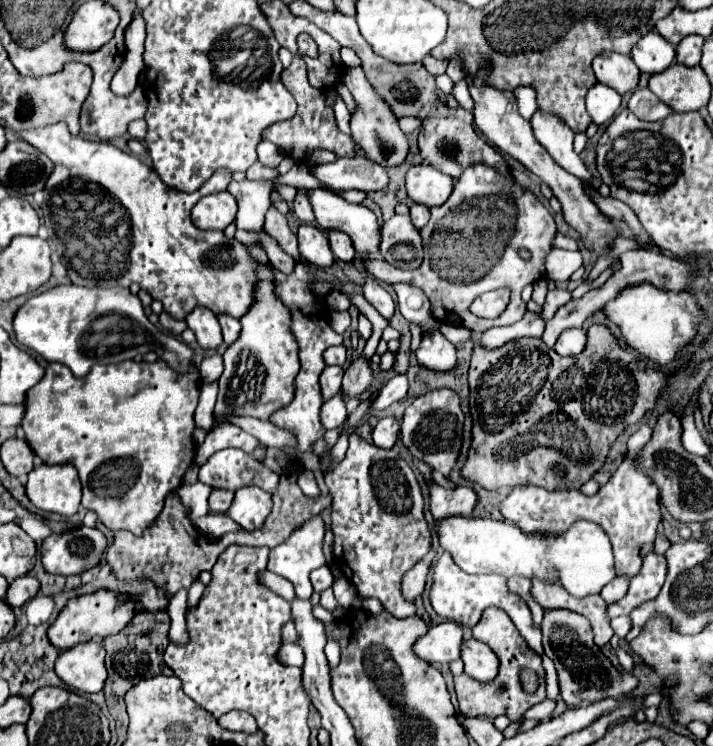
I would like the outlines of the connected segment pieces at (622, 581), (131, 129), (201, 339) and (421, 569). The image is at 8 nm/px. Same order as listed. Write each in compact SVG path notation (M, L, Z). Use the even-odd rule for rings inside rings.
M614 578L610 584L606 584L602 588L602 598L606 602L614 602L614 600L620 600L624 594L626 594L626 588L628 588L628 578Z
M144 118L137 119L132 121L132 124L128 126L128 134L132 136L132 138L136 138L136 140L142 140L147 133L147 124Z
M198 306L188 318L186 318L188 328L196 334L196 342L204 350L214 350L222 344L222 332L220 332L220 322L216 314L204 306Z
M420 560L412 570L408 570L404 574L402 580L402 594L406 600L414 600L416 596L420 596L424 592L424 582L428 576L428 562Z

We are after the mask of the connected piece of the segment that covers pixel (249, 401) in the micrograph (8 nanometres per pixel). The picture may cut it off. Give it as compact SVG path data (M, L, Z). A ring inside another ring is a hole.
M262 266L262 268L256 270L256 274L260 278L260 282L254 290L256 292L256 302L248 310L248 314L240 320L240 324L242 324L240 340L236 340L236 344L232 344L224 352L224 372L218 380L220 392L218 392L218 400L216 400L216 408L214 408L214 414L218 418L224 418L224 416L252 416L252 418L268 420L272 416L272 412L276 412L280 408L286 408L294 400L294 378L300 370L300 362L298 362L298 346L296 346L296 340L290 332L290 310L274 296L272 270L268 266Z

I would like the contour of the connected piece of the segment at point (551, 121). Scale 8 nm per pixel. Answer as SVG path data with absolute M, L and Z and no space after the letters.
M536 110L536 114L530 120L536 140L546 148L546 152L570 174L578 176L580 180L590 180L590 174L580 160L580 156L572 150L574 132L558 118L546 112Z

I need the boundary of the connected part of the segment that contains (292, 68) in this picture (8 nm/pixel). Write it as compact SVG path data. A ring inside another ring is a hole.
M294 56L292 64L282 70L282 84L288 88L288 92L298 102L298 112L290 120L286 120L286 122L270 124L264 130L262 138L274 142L276 146L280 146L296 162L302 160L304 152L310 150L310 148L326 148L326 150L332 150L336 156L354 156L354 142L352 142L352 138L338 130L336 120L334 120L334 112L324 106L324 92L320 92L320 90L316 90L316 88L312 88L308 84L306 68L304 68L304 62L302 62L300 56Z

